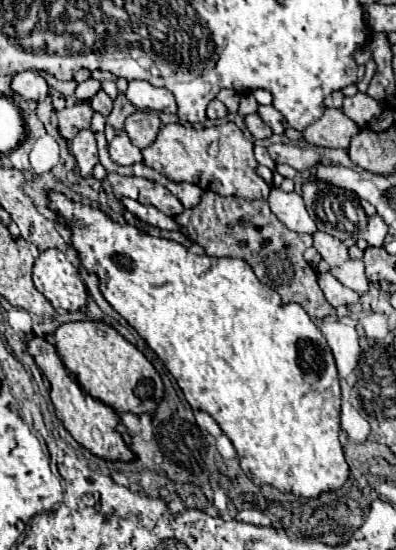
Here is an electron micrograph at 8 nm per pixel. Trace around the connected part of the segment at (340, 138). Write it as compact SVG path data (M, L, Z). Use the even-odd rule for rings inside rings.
M325 109L317 123L303 131L303 137L317 147L339 147L347 149L351 139L361 131L361 127L349 119L341 109Z

